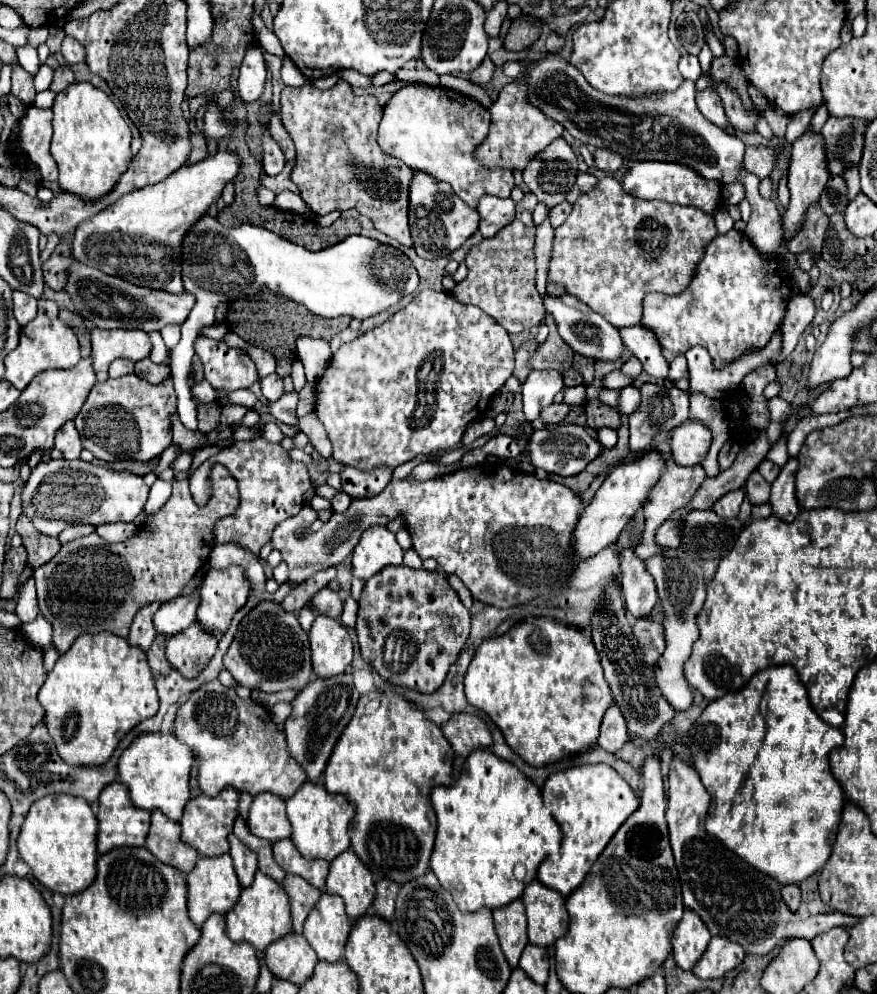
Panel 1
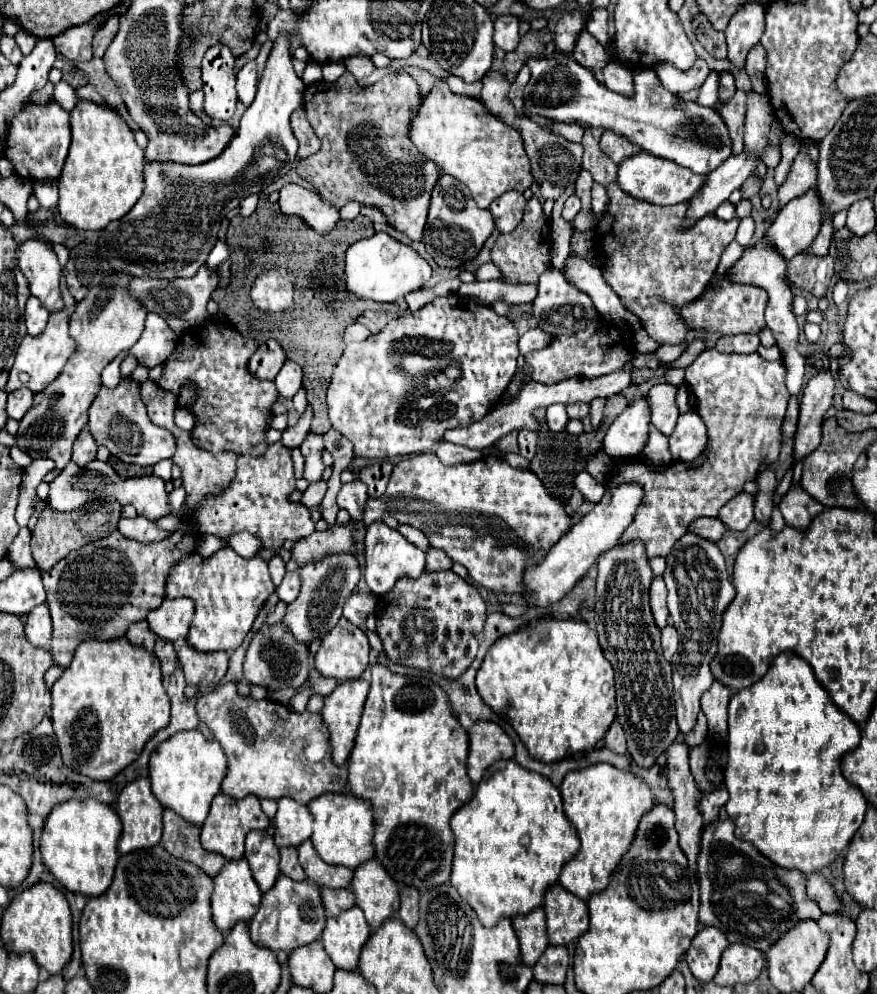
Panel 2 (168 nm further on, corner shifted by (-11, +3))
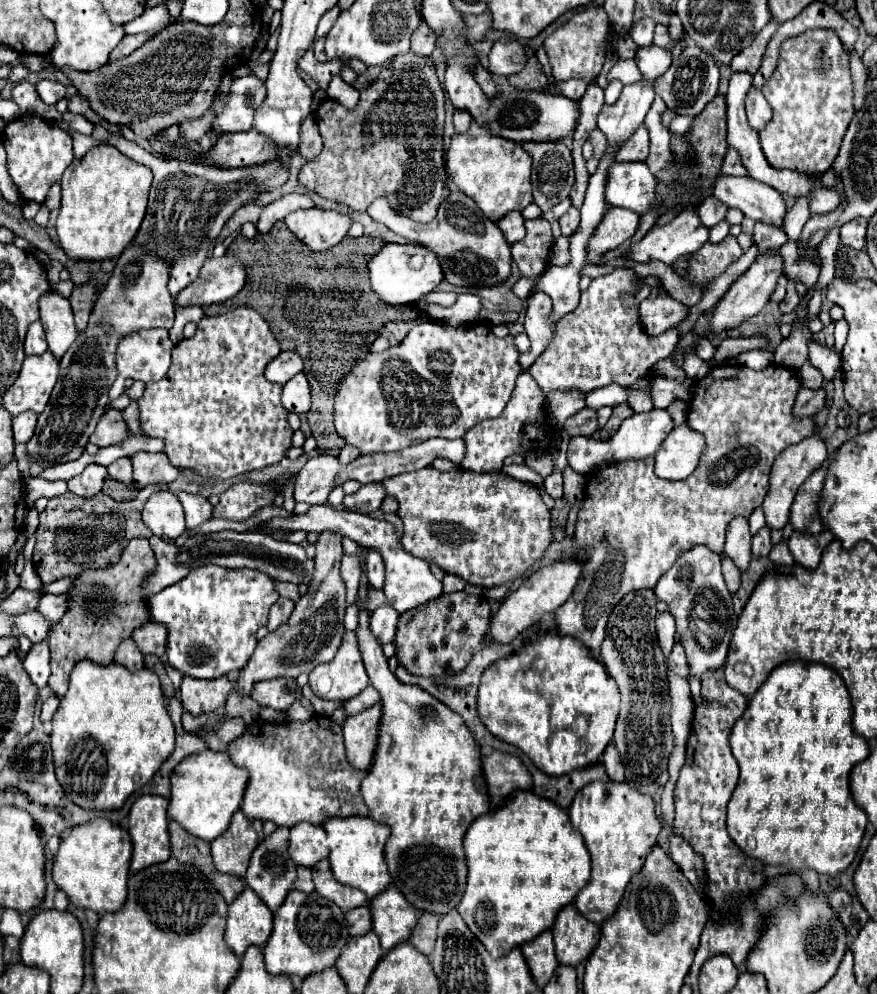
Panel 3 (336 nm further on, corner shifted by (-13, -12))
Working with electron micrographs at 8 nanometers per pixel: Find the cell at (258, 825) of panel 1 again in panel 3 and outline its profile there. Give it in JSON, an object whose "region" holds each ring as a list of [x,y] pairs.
{"region":[[[300,822],[290,828],[288,852],[298,866],[308,866],[324,860],[328,856],[328,840],[322,826]]]}

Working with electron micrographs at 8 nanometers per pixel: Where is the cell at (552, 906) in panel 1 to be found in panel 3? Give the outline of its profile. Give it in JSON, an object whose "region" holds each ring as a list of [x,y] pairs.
{"region":[[[568,904],[556,914],[552,934],[558,962],[576,966],[596,948],[600,926],[584,918],[572,904]]]}

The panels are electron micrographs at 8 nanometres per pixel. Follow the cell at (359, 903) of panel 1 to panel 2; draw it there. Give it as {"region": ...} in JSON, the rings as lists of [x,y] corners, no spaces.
{"region":[[[370,859],[354,869],[352,891],[356,895],[356,905],[364,911],[372,931],[398,911],[398,883],[376,859]]]}

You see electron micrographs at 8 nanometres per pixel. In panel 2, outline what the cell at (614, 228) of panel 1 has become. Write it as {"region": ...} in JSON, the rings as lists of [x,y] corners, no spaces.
{"region":[[[612,183],[608,187],[608,197],[610,197],[608,209],[606,209],[604,217],[600,219],[596,231],[594,231],[596,233],[594,243],[604,253],[602,275],[612,285],[612,289],[618,293],[622,303],[628,305],[628,303],[636,301],[642,307],[650,307],[656,303],[686,305],[686,303],[694,301],[698,295],[702,295],[702,291],[706,291],[706,285],[710,283],[710,279],[712,279],[712,275],[720,263],[722,251],[736,237],[738,219],[722,221],[716,215],[706,215],[692,229],[680,231],[680,225],[684,221],[684,213],[688,207],[686,203],[660,207],[660,205],[646,203],[646,201],[636,201],[634,197],[624,193],[618,187],[618,183]]]}

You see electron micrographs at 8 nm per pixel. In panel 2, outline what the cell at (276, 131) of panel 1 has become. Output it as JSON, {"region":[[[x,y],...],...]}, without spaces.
{"region":[[[300,107],[292,113],[292,131],[300,143],[298,147],[298,157],[308,157],[312,153],[316,153],[320,149],[320,139],[316,137],[314,129],[310,127],[308,119],[306,119],[306,111]]]}

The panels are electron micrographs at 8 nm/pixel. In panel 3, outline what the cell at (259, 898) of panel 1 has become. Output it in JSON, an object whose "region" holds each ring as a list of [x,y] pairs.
{"region":[[[290,890],[284,904],[274,914],[272,934],[262,948],[264,964],[272,974],[296,974],[300,978],[322,972],[334,966],[348,936],[348,930],[344,930],[344,912],[336,904],[322,898],[318,892],[306,894]]]}

